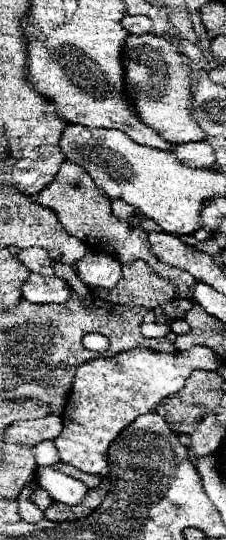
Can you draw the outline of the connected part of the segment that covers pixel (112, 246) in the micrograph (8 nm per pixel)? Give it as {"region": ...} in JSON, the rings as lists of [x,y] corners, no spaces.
{"region":[[[64,162],[60,172],[56,174],[56,178],[50,182],[50,186],[46,186],[38,194],[36,200],[38,200],[38,204],[54,210],[62,228],[70,236],[76,236],[82,242],[86,242],[90,248],[94,248],[94,252],[106,252],[114,260],[118,260],[120,264],[134,262],[134,260],[144,260],[160,278],[166,278],[168,282],[174,282],[176,298],[190,298],[190,286],[194,286],[196,280],[190,278],[190,274],[184,272],[184,270],[178,270],[174,266],[158,262],[156,256],[150,252],[148,234],[140,228],[130,228],[126,222],[118,220],[112,214],[110,200],[98,190],[98,186],[92,182],[92,178],[86,174],[86,170],[82,170],[78,164]]]}

